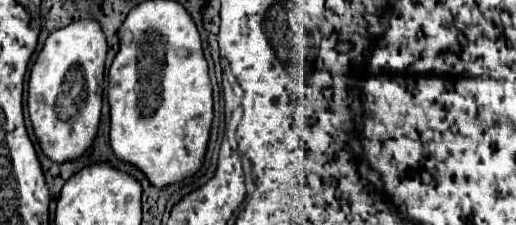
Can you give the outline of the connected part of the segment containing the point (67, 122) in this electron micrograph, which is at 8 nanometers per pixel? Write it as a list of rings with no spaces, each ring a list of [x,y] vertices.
[[[81,19],[51,31],[31,67],[29,117],[41,149],[57,163],[83,155],[93,143],[101,117],[105,57],[107,41],[99,21]]]

